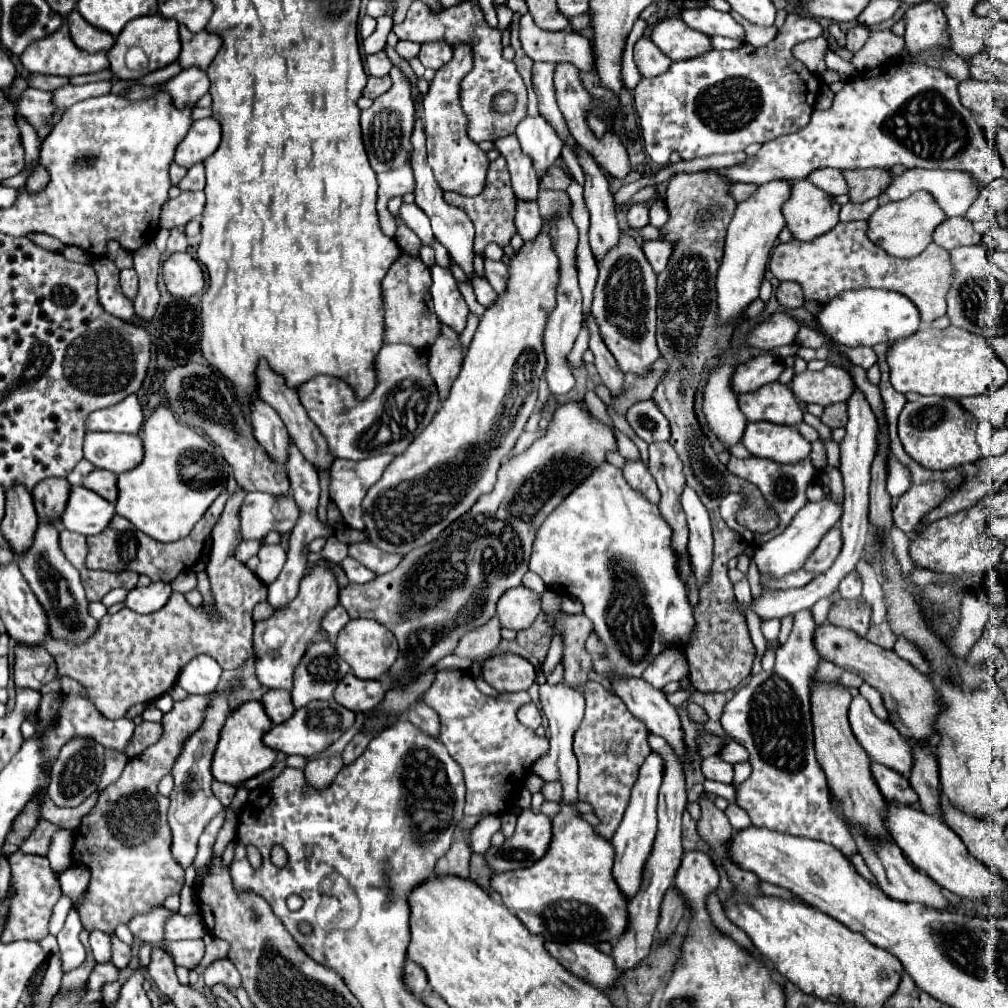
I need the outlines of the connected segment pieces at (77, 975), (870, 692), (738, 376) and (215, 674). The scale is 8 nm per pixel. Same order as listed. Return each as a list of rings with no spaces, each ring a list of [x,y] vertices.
[[[87,951],[87,959],[85,959],[85,963],[81,965],[81,969],[63,975],[63,985],[61,985],[61,989],[77,989],[77,987],[85,985],[87,979],[89,979],[89,975],[91,975],[91,971],[93,971],[93,967],[95,967],[95,963],[97,963],[97,961],[95,961],[93,955]]]
[[[864,682],[859,687],[860,694],[867,699],[873,713],[882,720],[888,719],[888,712],[885,709],[881,694],[871,685]]]
[[[761,353],[737,367],[733,377],[733,389],[735,393],[755,391],[769,381],[777,381],[781,371],[783,365],[771,353]]]
[[[197,655],[183,667],[177,685],[191,695],[207,695],[217,689],[219,677],[221,677],[219,663],[209,655]]]

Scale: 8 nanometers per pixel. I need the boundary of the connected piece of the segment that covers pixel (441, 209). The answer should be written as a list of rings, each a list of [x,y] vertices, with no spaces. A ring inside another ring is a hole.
[[[419,117],[415,119],[417,123],[415,123],[415,131],[413,131],[413,137],[411,137],[411,143],[413,143],[413,155],[411,155],[411,163],[413,163],[413,171],[415,171],[415,181],[417,181],[417,189],[415,189],[415,205],[419,205],[423,211],[425,211],[425,215],[431,219],[431,227],[433,227],[433,233],[435,233],[435,239],[449,251],[449,255],[451,255],[451,259],[465,271],[465,275],[469,277],[469,281],[471,281],[471,277],[473,277],[473,273],[475,273],[475,269],[473,269],[473,257],[475,257],[475,253],[473,253],[473,237],[475,237],[475,229],[473,229],[473,223],[471,223],[471,219],[459,209],[459,207],[453,207],[453,205],[449,205],[449,203],[445,203],[443,201],[443,189],[437,185],[437,181],[435,181],[435,177],[433,177],[433,171],[431,171],[431,167],[427,165],[427,153],[425,153],[425,133],[423,133],[423,125],[421,125],[421,121],[419,121]]]

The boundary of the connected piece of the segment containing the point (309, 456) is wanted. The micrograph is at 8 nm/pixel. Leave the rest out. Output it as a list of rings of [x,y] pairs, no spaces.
[[[263,361],[261,367],[257,369],[257,377],[259,377],[259,397],[269,403],[277,413],[279,417],[283,419],[293,443],[297,445],[297,449],[305,455],[305,459],[321,473],[321,471],[329,471],[331,465],[333,465],[333,455],[329,455],[329,445],[325,443],[325,437],[317,431],[317,425],[309,419],[305,407],[301,407],[301,401],[297,397],[297,391],[295,389],[289,389],[283,381],[283,377],[279,377],[277,373],[273,373],[267,363]]]

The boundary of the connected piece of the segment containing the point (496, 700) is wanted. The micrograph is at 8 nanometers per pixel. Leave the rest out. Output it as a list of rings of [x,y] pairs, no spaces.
[[[439,671],[423,701],[439,713],[439,739],[465,773],[465,815],[499,815],[507,811],[519,793],[523,779],[529,775],[535,759],[549,749],[549,739],[546,736],[536,736],[535,731],[528,731],[517,719],[521,705],[531,703],[529,693],[517,691],[489,697],[477,689],[473,677],[467,675],[467,671]]]

